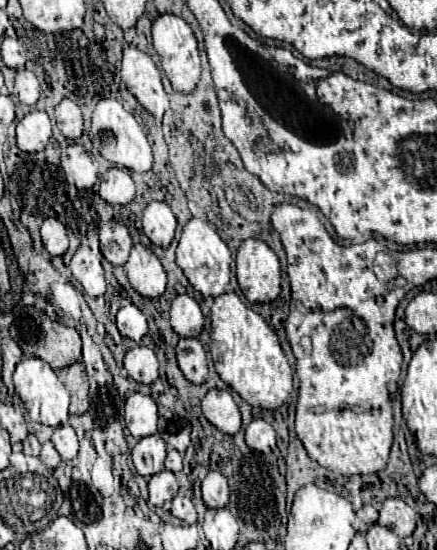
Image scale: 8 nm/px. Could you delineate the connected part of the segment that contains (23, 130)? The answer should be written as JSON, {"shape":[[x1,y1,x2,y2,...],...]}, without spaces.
{"shape":[[31,111,17,123,17,147,25,153,39,153,51,137,51,121,45,111]]}

